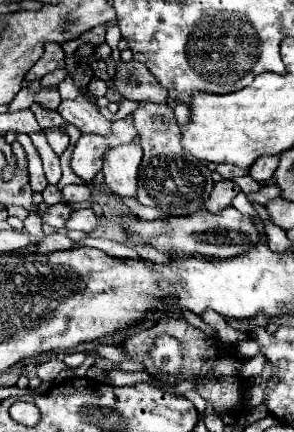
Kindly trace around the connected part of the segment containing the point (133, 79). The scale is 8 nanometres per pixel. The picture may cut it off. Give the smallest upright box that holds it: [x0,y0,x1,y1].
[114,61,168,103]

